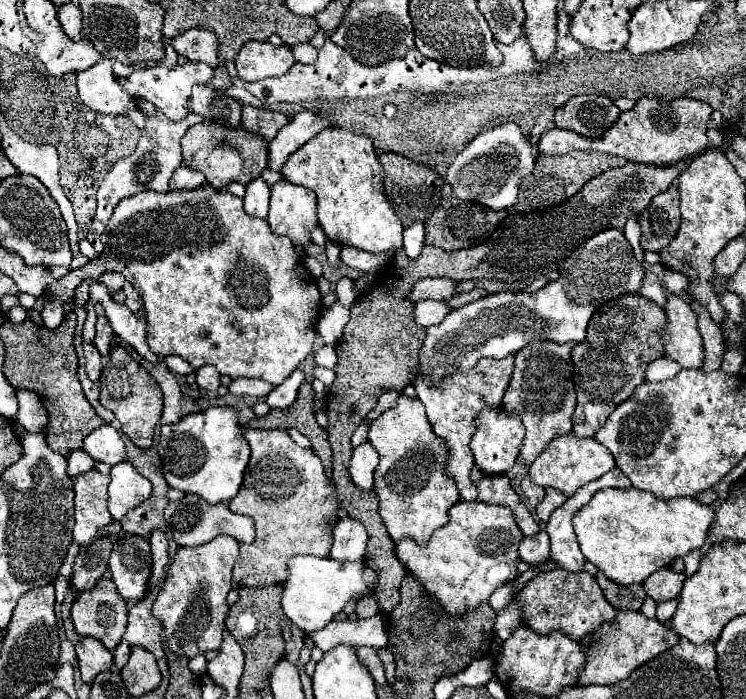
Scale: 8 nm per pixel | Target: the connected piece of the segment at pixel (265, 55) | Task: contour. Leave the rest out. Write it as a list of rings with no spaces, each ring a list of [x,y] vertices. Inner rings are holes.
[[[268,41],[244,43],[234,61],[236,61],[238,77],[242,81],[260,81],[266,77],[280,77],[296,63],[290,47],[272,45]]]

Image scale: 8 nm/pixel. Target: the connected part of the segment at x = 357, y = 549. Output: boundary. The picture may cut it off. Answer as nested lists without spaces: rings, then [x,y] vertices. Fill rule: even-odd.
[[[340,519],[334,529],[334,545],[330,551],[330,557],[336,561],[360,561],[364,560],[368,534],[360,521]]]

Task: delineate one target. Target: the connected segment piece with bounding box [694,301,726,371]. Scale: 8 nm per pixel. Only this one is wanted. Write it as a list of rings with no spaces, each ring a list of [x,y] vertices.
[[[694,301],[694,311],[698,313],[698,329],[700,329],[700,335],[702,335],[702,341],[704,341],[704,351],[706,351],[702,369],[714,371],[722,365],[722,355],[726,351],[722,327],[712,321],[708,309],[704,309],[704,305],[700,305],[698,301]]]

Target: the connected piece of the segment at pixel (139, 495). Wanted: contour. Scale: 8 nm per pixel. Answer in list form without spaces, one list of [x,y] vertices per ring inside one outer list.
[[[122,461],[112,467],[110,471],[110,485],[108,485],[108,509],[114,519],[124,519],[124,515],[146,501],[152,493],[152,485],[146,477],[136,473],[132,463]]]

